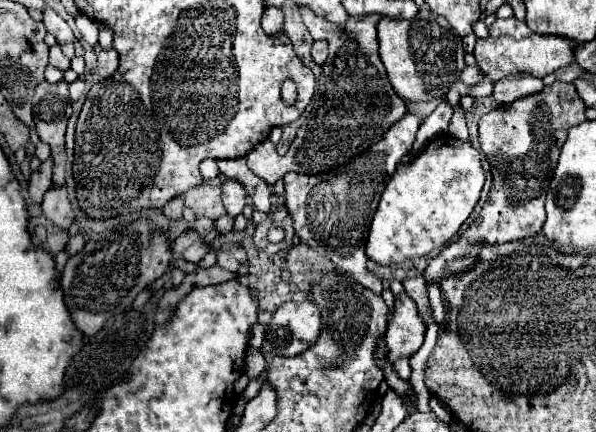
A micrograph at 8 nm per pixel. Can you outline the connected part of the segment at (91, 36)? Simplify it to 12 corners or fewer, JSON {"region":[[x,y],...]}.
{"region":[[79,16],[77,30],[85,42],[97,44],[97,22]]}

